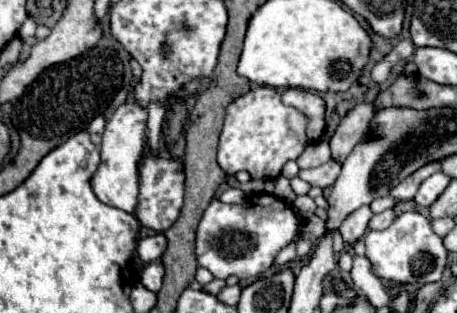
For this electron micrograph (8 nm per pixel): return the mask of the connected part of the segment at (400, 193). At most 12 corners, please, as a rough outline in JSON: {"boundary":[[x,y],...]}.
{"boundary":[[431,162],[391,190],[393,198],[413,200],[419,184],[441,168]]}

